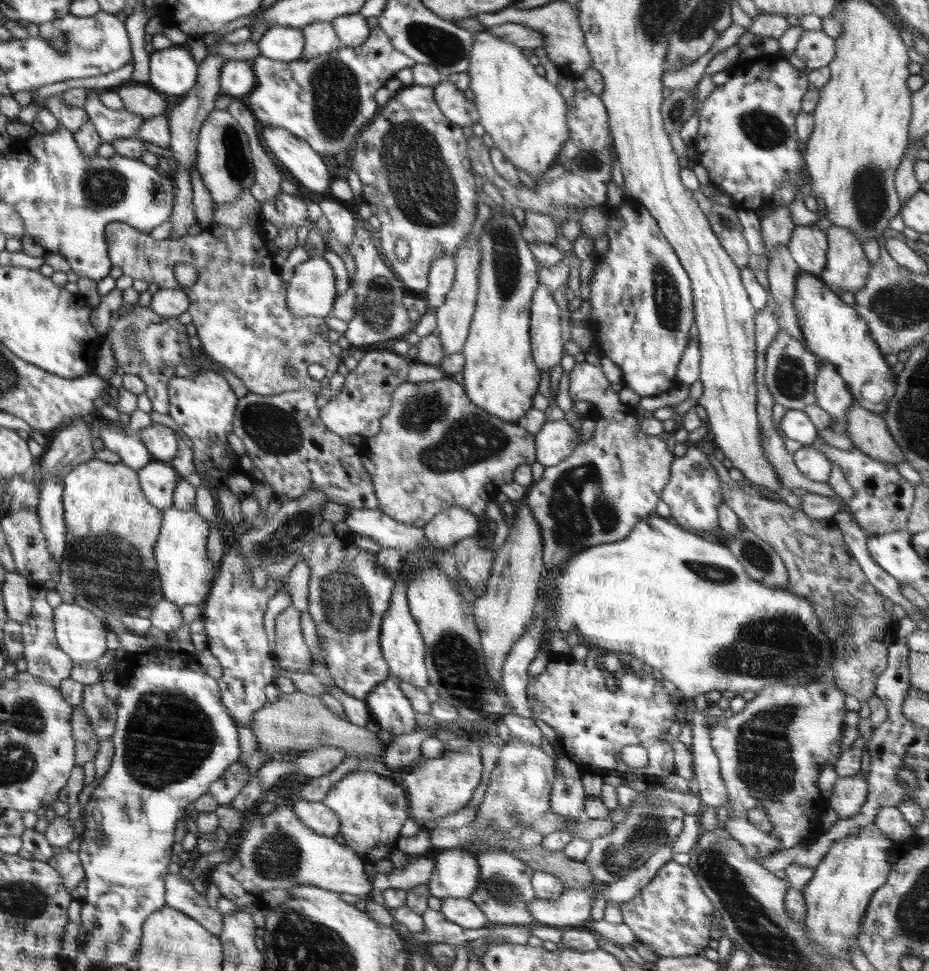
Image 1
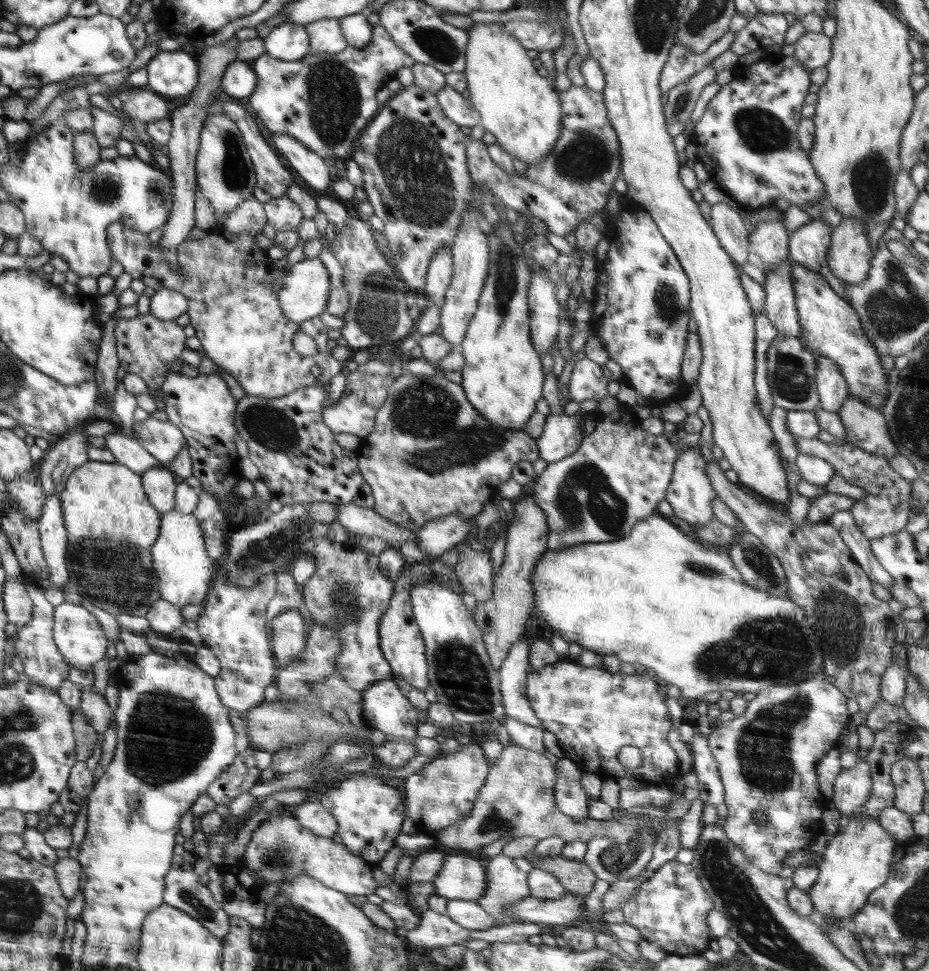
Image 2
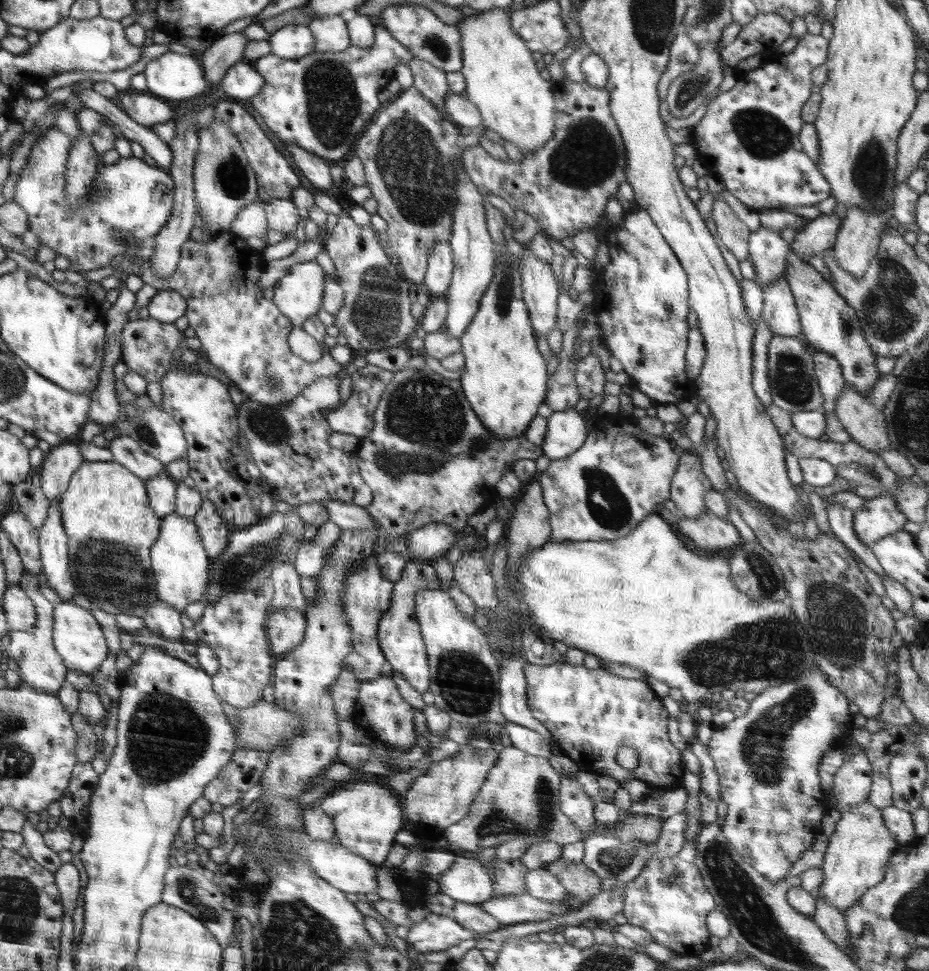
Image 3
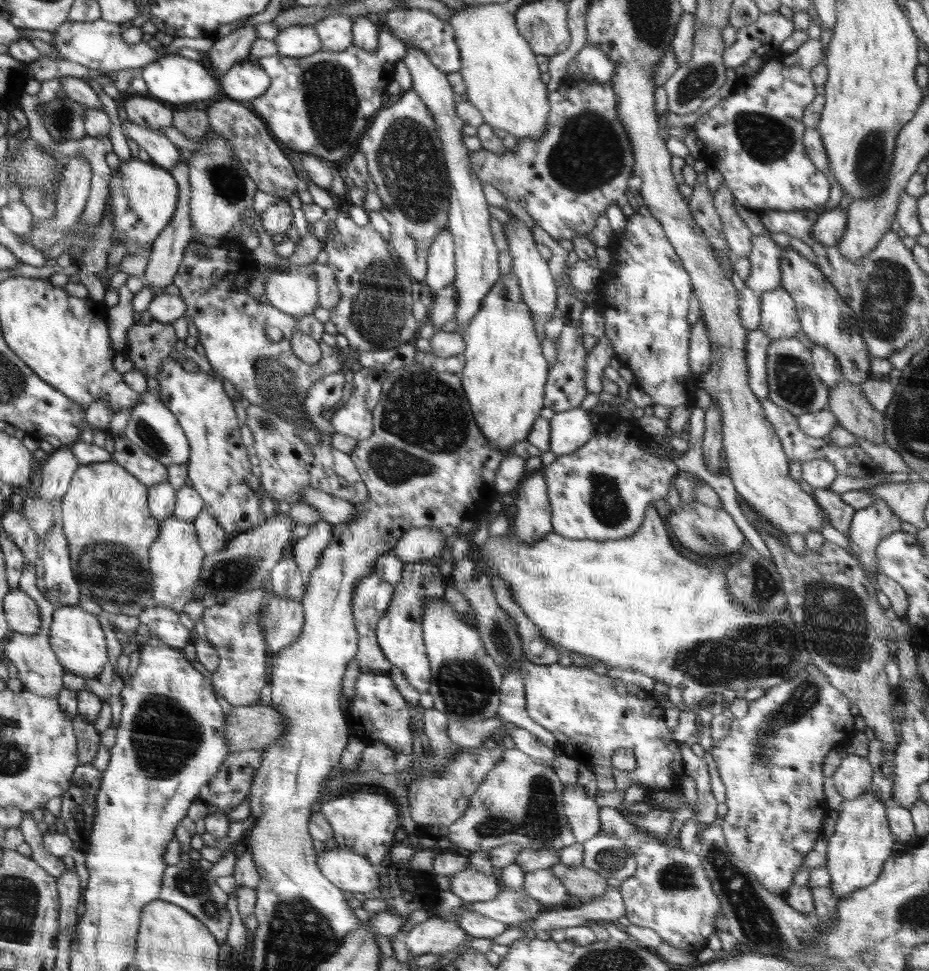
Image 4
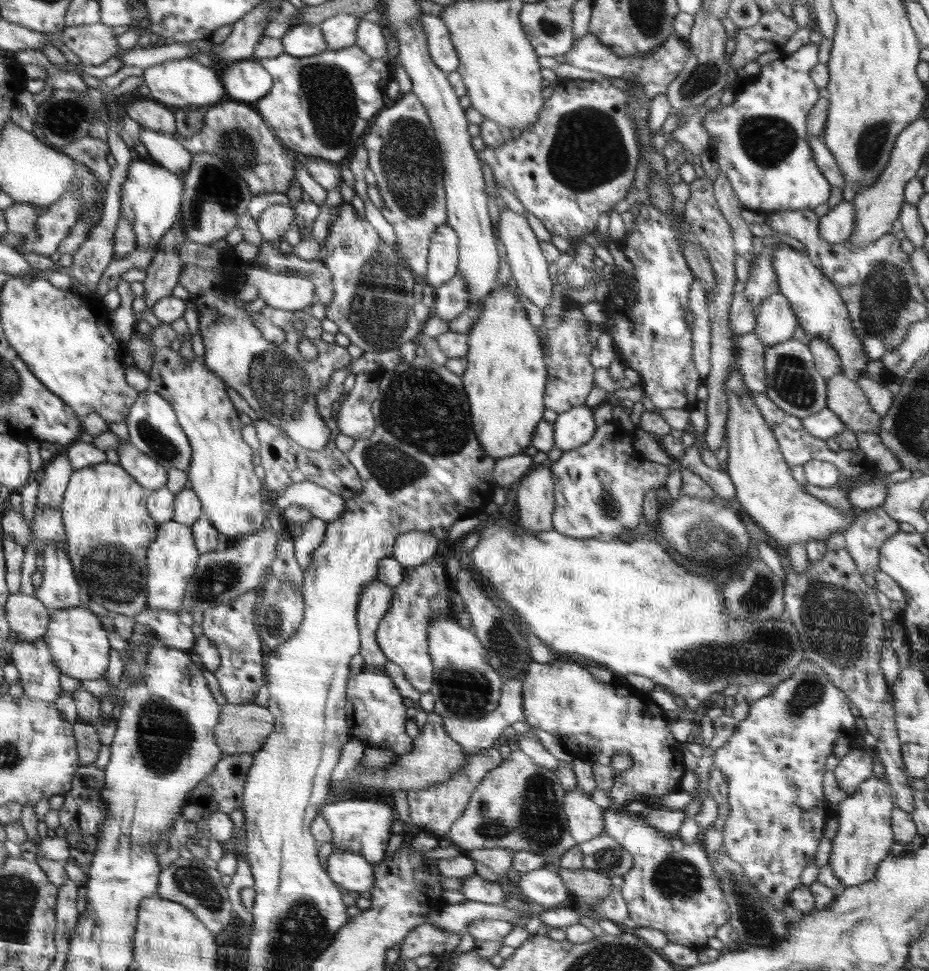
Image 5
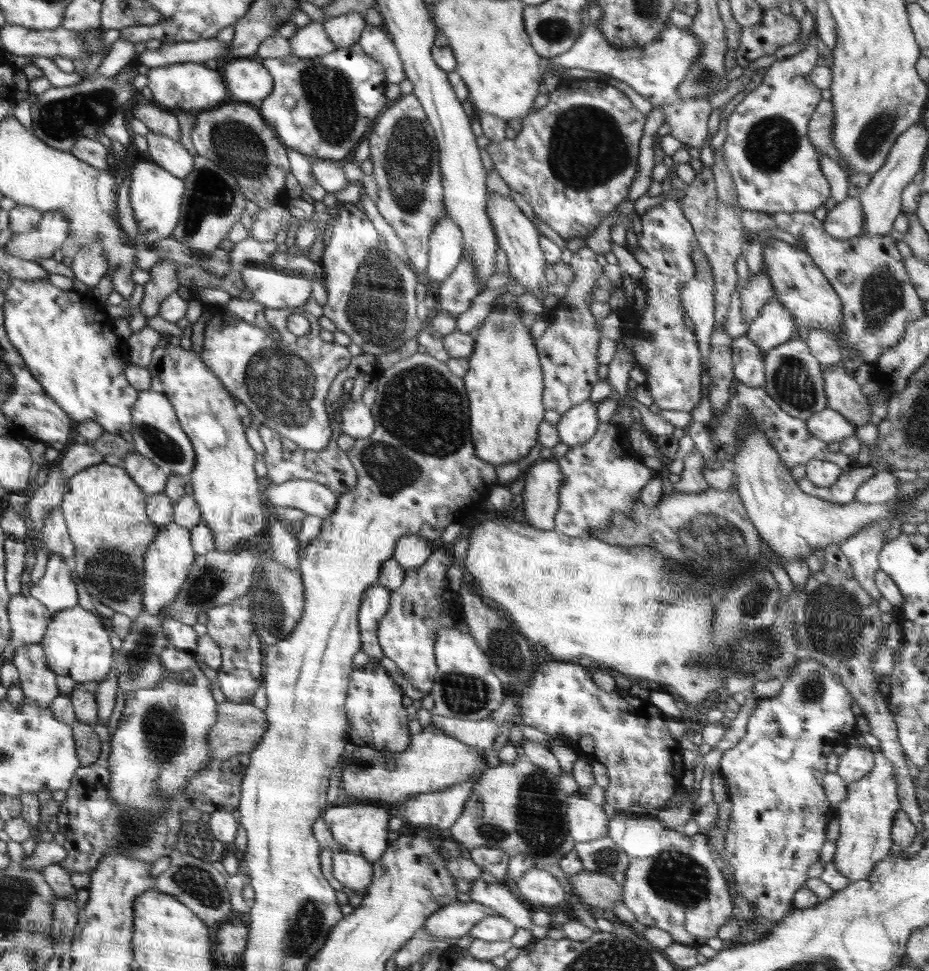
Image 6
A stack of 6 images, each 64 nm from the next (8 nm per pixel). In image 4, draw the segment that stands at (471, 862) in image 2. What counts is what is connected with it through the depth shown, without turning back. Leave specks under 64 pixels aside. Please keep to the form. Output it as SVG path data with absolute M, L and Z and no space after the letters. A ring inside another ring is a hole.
M471 864L459 870L456 874L451 874L448 877L448 882L450 882L450 892L459 896L463 903L489 901L496 898L496 895L500 892L500 883L496 878L478 871Z

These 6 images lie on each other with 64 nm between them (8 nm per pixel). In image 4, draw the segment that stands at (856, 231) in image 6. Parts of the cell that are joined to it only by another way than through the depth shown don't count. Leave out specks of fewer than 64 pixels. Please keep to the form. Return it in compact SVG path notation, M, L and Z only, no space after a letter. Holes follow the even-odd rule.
M840 206L833 210L825 211L816 220L814 228L811 230L811 236L813 240L821 242L826 246L835 246L837 242L842 238L848 222L848 209L843 210Z

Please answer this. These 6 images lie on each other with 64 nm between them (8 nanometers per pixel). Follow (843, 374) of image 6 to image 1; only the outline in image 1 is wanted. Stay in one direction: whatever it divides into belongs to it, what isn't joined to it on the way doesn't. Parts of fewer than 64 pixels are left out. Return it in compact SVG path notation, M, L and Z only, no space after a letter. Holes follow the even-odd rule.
M855 401L847 410L847 436L855 448L880 462L895 465L905 460L903 450L889 433L884 417L862 408Z

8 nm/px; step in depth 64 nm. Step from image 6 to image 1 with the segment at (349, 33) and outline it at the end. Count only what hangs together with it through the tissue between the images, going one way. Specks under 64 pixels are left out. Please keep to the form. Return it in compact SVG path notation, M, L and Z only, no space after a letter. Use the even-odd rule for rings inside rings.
M330 20L313 22L300 29L304 35L304 50L300 55L302 60L334 53L342 47Z

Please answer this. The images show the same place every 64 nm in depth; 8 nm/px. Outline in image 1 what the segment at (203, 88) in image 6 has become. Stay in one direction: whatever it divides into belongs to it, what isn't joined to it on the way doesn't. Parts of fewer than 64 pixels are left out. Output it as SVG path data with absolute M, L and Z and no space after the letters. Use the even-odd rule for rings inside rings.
M179 46L149 53L149 86L160 94L186 95L197 85L198 64Z

